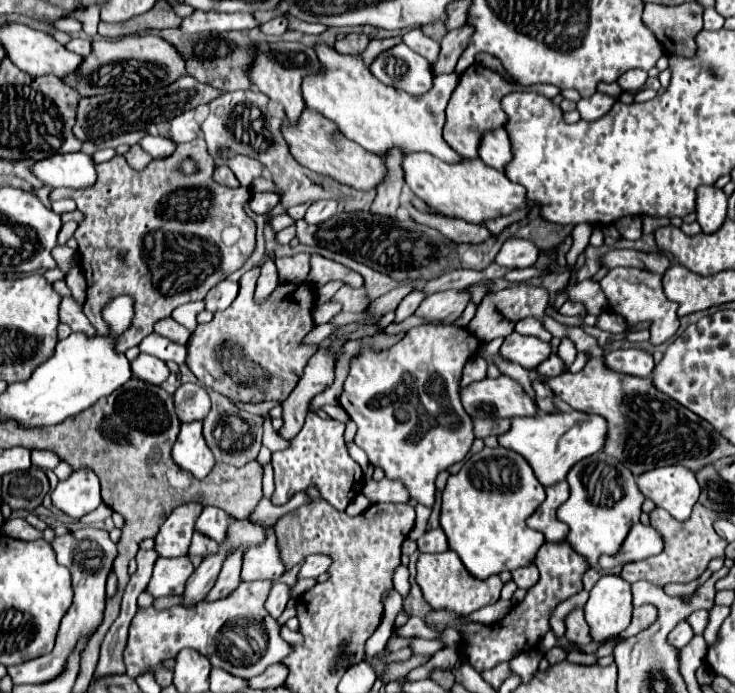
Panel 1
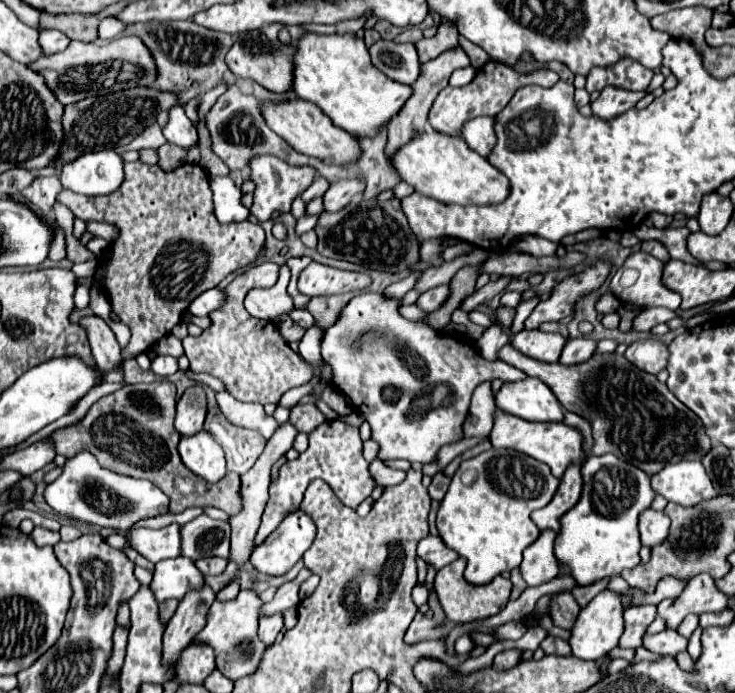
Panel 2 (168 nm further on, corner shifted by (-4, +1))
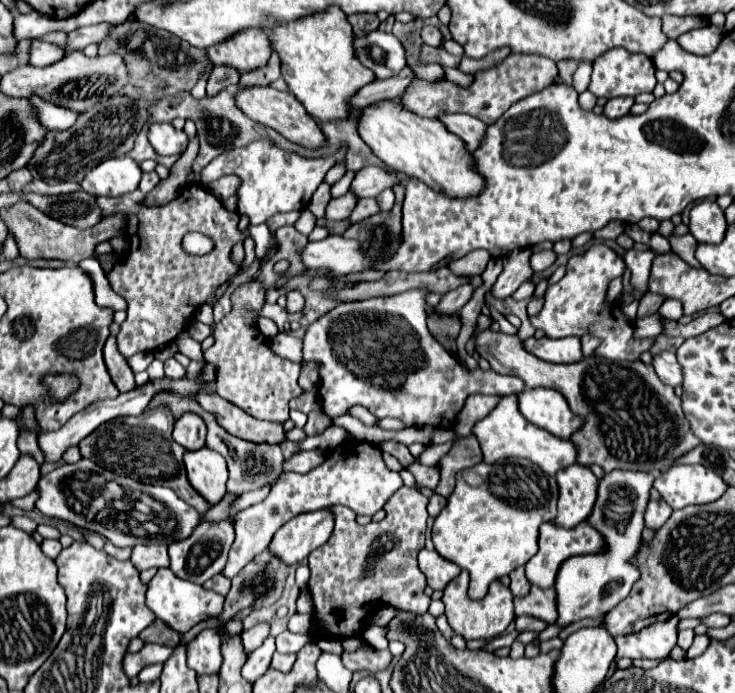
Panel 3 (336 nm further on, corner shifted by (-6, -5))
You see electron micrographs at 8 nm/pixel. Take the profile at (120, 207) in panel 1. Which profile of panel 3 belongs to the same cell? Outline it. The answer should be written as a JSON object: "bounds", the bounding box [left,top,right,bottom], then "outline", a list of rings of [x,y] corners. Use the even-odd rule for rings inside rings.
{"bounds":[98,172,246,358],"outline":[[[146,172],[134,192],[118,198],[98,198],[98,206],[104,216],[124,214],[128,222],[128,254],[124,262],[114,266],[106,276],[110,288],[128,302],[128,318],[116,336],[118,350],[124,358],[138,352],[152,352],[162,344],[174,342],[184,330],[184,322],[196,314],[196,308],[210,300],[214,290],[228,276],[240,270],[240,266],[230,260],[232,246],[246,238],[246,234],[238,230],[238,212],[228,210],[216,196],[196,184],[186,186],[184,192],[170,204],[148,208],[142,200],[158,182],[160,178],[156,172]],[[186,232],[208,234],[216,248],[208,256],[188,256],[180,246]]]}

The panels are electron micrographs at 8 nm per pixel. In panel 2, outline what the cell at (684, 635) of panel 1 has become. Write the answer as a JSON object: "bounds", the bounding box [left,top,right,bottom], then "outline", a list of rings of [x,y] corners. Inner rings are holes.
{"bounds":[644,630,688,656],"outline":[[[664,630],[664,632],[658,632],[654,636],[644,636],[644,646],[652,652],[676,656],[676,654],[686,650],[688,640],[682,634],[678,634],[676,630]]]}

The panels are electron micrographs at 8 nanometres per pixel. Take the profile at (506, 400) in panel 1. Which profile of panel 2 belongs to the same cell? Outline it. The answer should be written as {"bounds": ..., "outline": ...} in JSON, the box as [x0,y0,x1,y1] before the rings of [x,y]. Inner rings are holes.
{"bounds":[494,378,564,422],"outline":[[[538,378],[504,382],[494,394],[496,408],[534,422],[560,422],[564,408],[552,390]]]}

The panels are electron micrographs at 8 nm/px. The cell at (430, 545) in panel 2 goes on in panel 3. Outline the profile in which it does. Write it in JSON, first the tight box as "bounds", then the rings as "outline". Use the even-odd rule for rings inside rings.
{"bounds":[418,550,460,590],"outline":[[[422,550],[418,554],[420,570],[426,576],[426,582],[432,590],[444,590],[450,580],[454,580],[460,574],[460,568],[442,556],[438,556],[436,550]]]}

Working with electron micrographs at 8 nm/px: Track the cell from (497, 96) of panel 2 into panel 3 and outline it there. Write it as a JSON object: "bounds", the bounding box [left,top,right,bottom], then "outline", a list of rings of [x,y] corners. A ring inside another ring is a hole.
{"bounds":[402,54,558,126],"outline":[[[512,54],[496,66],[476,72],[474,82],[468,88],[460,88],[458,84],[452,84],[450,80],[430,80],[428,82],[428,80],[416,78],[404,90],[402,104],[408,106],[408,110],[416,112],[418,116],[438,118],[444,112],[464,112],[474,118],[480,118],[484,124],[490,126],[514,102],[550,86],[556,76],[558,76],[558,68],[554,60],[548,60],[544,56],[532,56],[532,54]]]}

